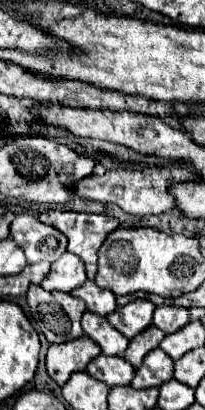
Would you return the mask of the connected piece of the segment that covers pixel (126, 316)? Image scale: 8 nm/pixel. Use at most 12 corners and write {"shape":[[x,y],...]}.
{"shape":[[133,300],[107,316],[113,328],[133,338],[151,326],[155,304]]}

